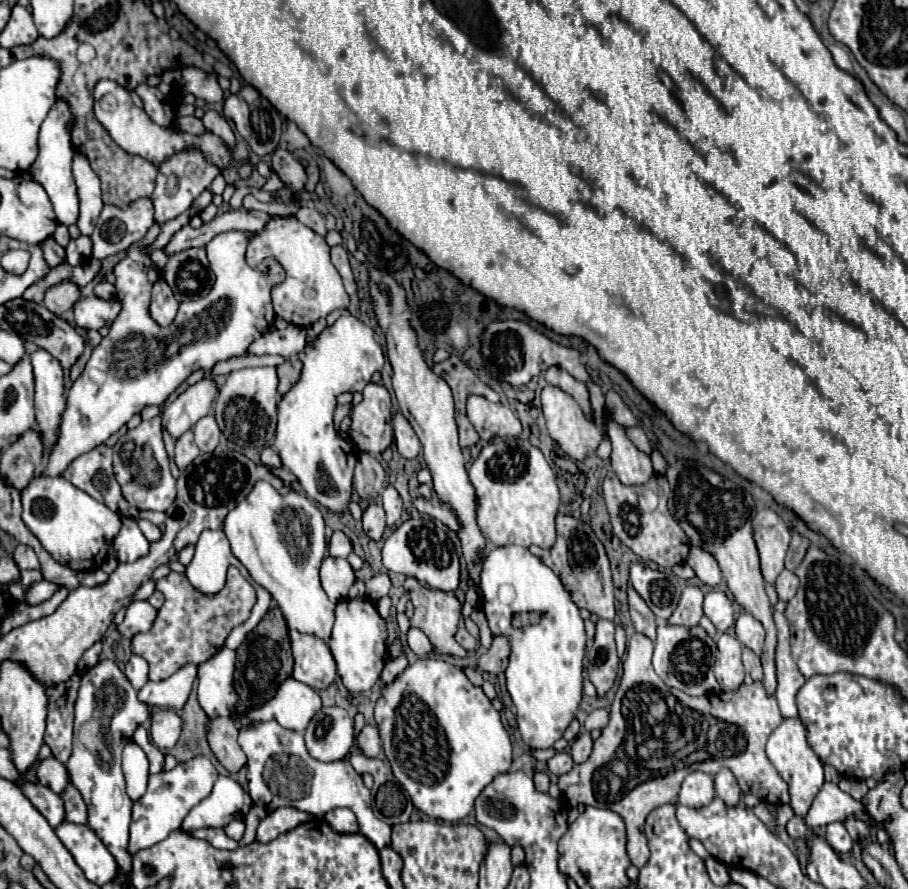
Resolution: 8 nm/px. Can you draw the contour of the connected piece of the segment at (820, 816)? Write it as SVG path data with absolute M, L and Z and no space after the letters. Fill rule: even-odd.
M826 782L824 788L818 792L818 796L814 798L812 806L810 806L810 812L806 816L806 824L810 828L816 828L816 826L826 826L830 822L844 822L846 818L860 818L862 822L866 822L868 826L876 826L880 828L878 822L872 820L872 816L868 816L868 812L864 810L862 802L854 800L850 794L842 792L836 784L832 782Z

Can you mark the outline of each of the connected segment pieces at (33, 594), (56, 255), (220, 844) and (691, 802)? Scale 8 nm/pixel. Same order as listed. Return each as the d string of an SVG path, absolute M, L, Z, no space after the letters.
M40 580L38 584L34 584L32 588L26 590L24 602L26 602L26 604L42 604L42 602L48 600L56 590L60 590L58 584L48 582L48 580Z
M54 238L44 240L44 242L40 244L40 248L42 248L44 260L46 260L46 264L48 264L50 268L56 268L58 264L62 264L62 262L64 262L66 252L64 252L64 248L62 248L58 242L54 242Z
M202 828L202 830L196 830L192 836L206 840L214 848L220 848L220 850L236 850L238 848L238 842L228 838L222 828Z
M692 772L684 778L680 794L678 794L678 804L690 806L690 808L704 808L712 802L714 798L714 780L710 774L704 772Z

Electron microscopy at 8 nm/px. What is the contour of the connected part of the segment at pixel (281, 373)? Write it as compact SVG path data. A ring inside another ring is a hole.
M292 356L292 358L288 358L284 364L280 364L280 366L276 366L276 370L278 370L278 392L280 394L284 394L284 392L288 392L290 388L292 388L292 384L296 384L296 380L300 378L300 370L302 370L302 362L296 358L296 356Z

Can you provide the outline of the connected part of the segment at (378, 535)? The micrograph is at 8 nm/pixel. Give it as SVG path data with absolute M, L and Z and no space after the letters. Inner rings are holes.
M372 502L362 516L362 524L364 524L364 532L368 538L372 538L374 542L382 540L386 522L384 522L384 508L378 502Z

